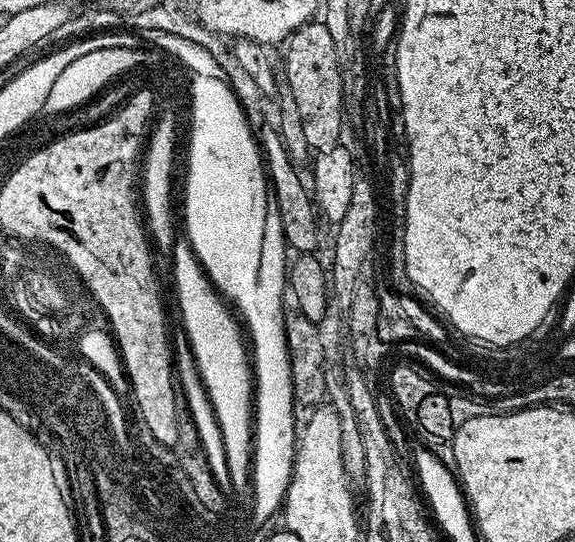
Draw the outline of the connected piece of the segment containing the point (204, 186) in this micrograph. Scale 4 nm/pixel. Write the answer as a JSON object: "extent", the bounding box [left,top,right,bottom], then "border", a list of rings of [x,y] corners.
{"extent":[182,77,269,306],"border":[[[201,77],[201,83],[195,85],[195,149],[191,149],[191,169],[185,174],[187,180],[187,194],[182,198],[191,212],[191,237],[195,237],[195,249],[201,255],[202,261],[207,261],[207,269],[215,273],[215,281],[219,281],[219,290],[226,290],[240,303],[250,306],[253,299],[259,296],[259,272],[261,271],[261,235],[265,235],[265,211],[269,200],[269,177],[265,172],[265,158],[261,152],[260,142],[248,124],[247,114],[240,105],[240,101],[226,80]]]}

